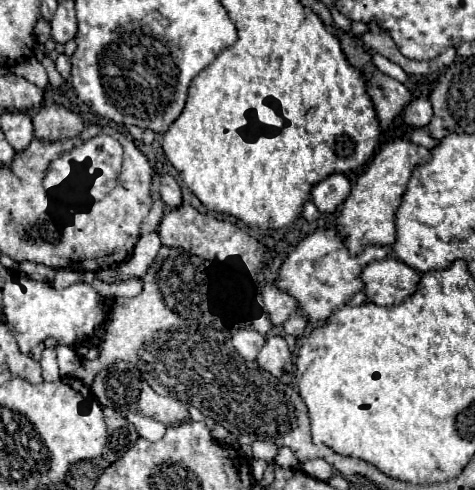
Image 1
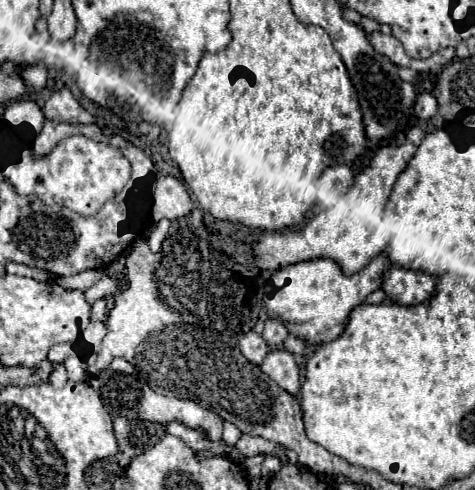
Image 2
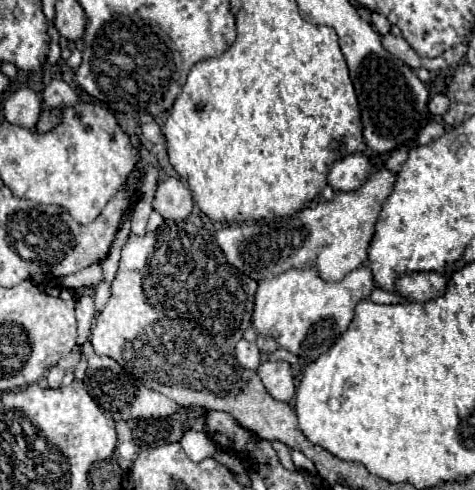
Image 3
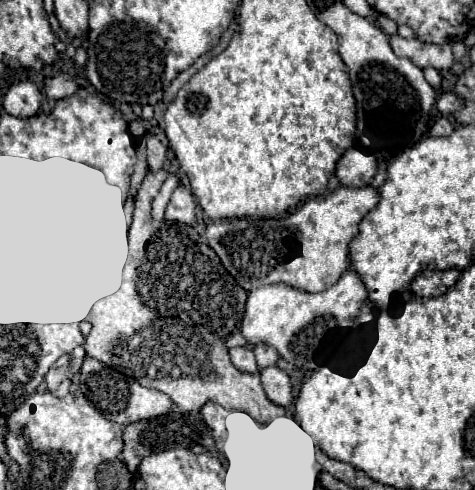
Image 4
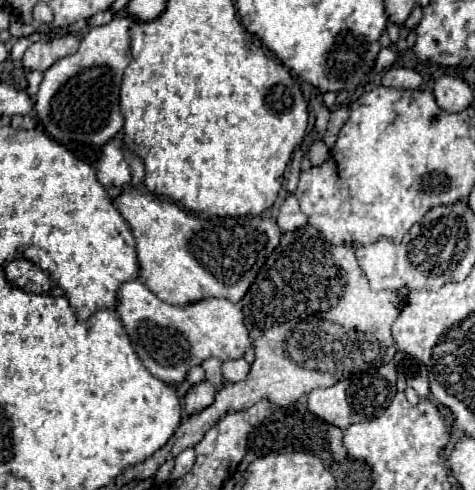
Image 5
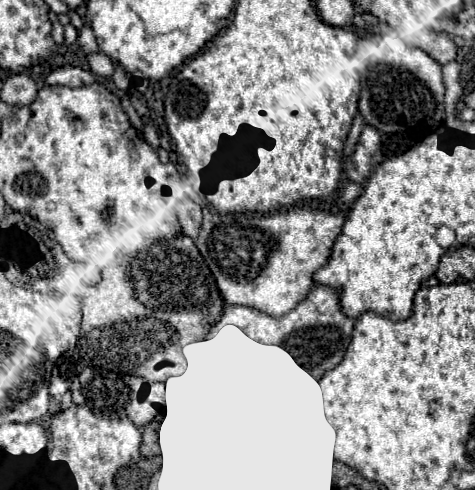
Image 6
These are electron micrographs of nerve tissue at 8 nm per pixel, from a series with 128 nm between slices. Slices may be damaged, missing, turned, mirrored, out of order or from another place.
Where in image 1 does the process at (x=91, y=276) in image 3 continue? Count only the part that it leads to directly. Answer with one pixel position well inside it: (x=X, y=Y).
(x=65, y=277)

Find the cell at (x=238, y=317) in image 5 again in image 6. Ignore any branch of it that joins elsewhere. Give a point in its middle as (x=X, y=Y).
(x=301, y=345)

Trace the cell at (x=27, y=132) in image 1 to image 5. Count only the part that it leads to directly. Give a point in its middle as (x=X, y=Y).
(x=453, y=95)

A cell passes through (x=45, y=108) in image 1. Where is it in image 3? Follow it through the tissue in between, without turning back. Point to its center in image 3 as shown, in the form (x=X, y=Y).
(x=58, y=95)

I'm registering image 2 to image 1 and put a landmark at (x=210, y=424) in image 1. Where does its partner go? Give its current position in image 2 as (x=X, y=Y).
(x=215, y=426)

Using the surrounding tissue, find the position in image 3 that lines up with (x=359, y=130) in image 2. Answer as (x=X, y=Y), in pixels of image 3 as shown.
(x=364, y=132)

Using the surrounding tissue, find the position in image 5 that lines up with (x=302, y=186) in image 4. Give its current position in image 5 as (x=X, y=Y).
(x=172, y=186)

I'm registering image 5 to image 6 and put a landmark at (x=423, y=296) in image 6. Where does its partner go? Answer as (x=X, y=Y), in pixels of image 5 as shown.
(x=55, y=300)

